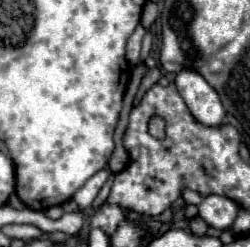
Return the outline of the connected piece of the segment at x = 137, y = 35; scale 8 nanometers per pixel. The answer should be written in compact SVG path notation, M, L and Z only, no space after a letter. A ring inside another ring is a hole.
M138 26L138 28L134 30L134 34L130 36L130 42L128 42L128 46L126 46L126 58L128 58L128 62L130 62L132 66L136 66L136 64L140 62L142 38L144 38L145 33L146 30L142 28L142 26Z

